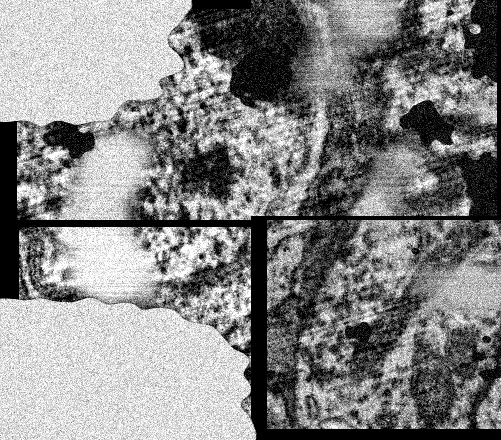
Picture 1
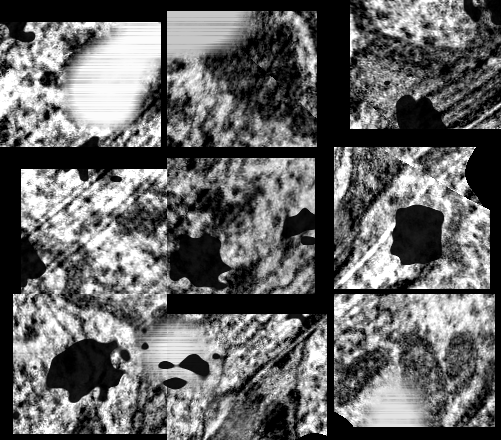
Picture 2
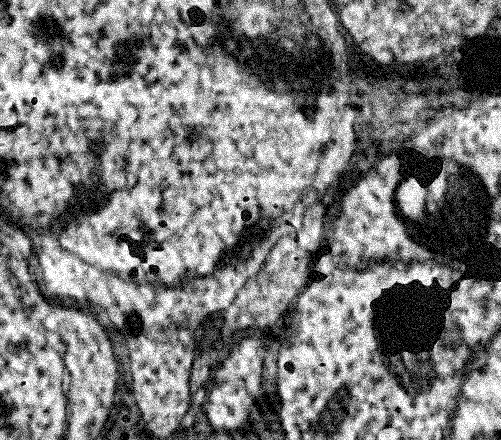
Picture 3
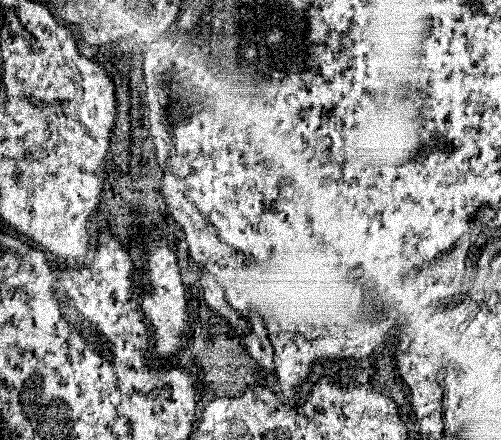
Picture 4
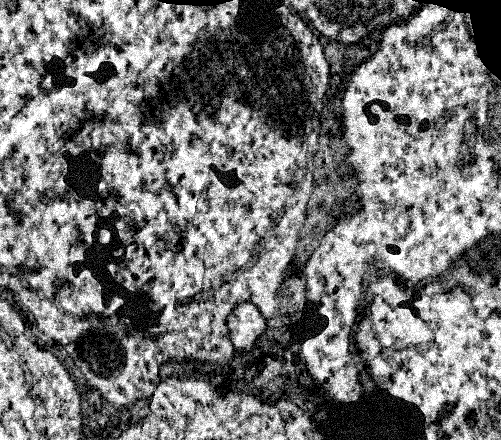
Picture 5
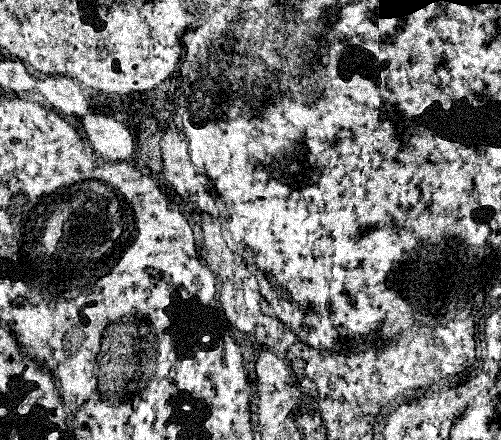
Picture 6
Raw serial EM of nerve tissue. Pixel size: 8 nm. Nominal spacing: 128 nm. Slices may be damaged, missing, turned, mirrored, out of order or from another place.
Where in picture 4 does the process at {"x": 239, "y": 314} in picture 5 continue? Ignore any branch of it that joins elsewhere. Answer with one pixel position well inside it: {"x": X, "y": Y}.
{"x": 259, "y": 348}

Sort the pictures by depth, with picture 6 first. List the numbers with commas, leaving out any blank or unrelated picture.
6, 3, 2, 1, 4, 5

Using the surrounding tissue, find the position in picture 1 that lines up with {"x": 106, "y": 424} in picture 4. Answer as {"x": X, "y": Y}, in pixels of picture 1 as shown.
{"x": 387, "y": 401}

